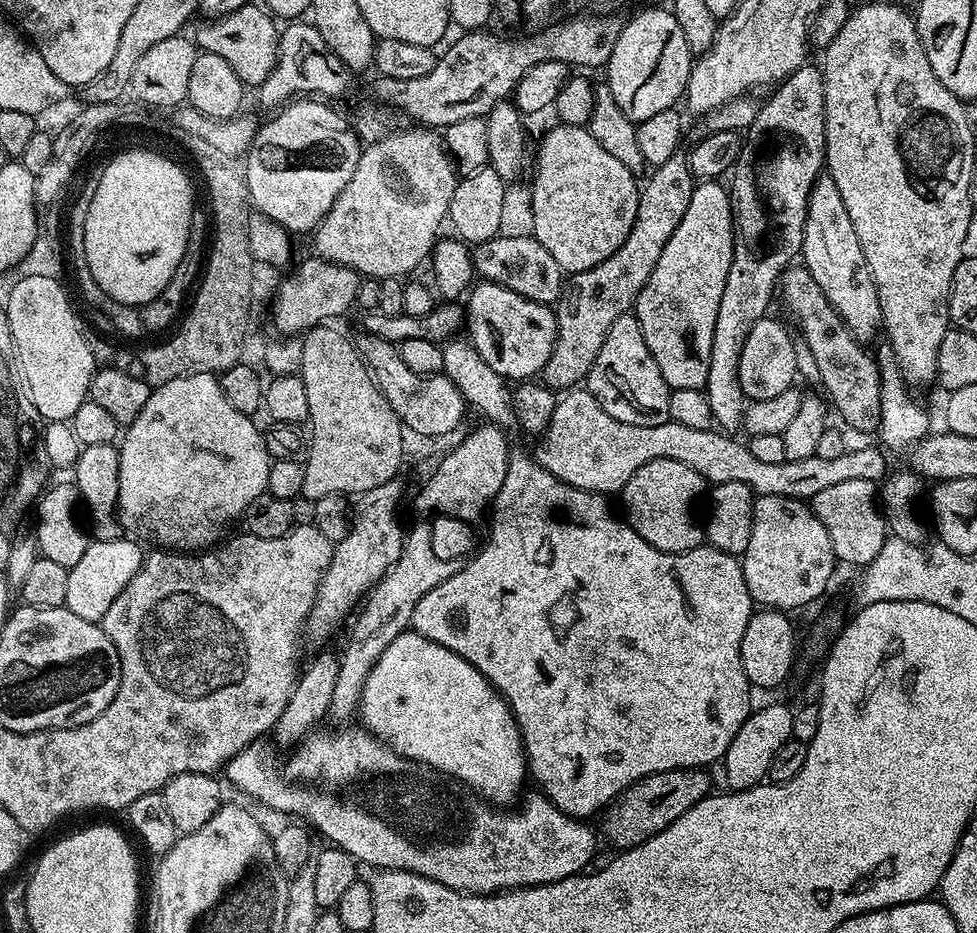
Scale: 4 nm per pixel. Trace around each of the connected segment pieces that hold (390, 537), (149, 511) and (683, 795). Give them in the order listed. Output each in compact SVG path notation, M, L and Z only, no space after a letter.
M403 479L382 482L382 486L374 486L374 490L359 493L360 500L350 512L350 523L346 538L338 542L332 549L332 561L316 591L316 604L308 615L307 627L311 640L316 644L324 643L340 628L340 619L344 616L344 608L351 604L359 605L364 600L369 588L375 586L398 562L400 551L404 545L405 529L400 529L396 521L396 511L400 508L400 495L404 492Z
M210 373L190 374L188 377L174 378L173 381L166 382L165 385L153 387L150 398L146 398L146 406L142 406L142 410L134 422L127 425L120 442L117 517L121 529L137 541L143 542L145 545L147 545L146 543L152 544L148 546L155 546L160 550L171 550L181 554L196 554L201 550L211 549L221 539L219 536L223 534L224 527L231 520L239 521L243 517L244 511L250 506L250 502L254 502L254 498L267 493L270 466L273 459L266 450L264 433L259 427L256 429L254 421L255 419L252 416L242 414L238 410L234 410L234 406L230 406L226 394L222 394L219 379Z
M675 768L669 772L655 772L634 782L625 792L621 792L607 808L603 809L604 821L601 822L599 831L602 836L602 831L604 831L605 838L616 847L616 850L627 850L654 838L654 834L666 830L666 826L670 826L670 822L682 818L682 814L686 814L686 810L690 810L690 806L694 806L709 795L710 788L708 788L706 773L704 768Z

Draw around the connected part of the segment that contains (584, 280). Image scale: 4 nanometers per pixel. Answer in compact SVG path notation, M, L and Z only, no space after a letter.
M683 155L655 165L651 172L652 177L645 184L643 181L638 214L626 242L622 242L606 262L590 270L571 273L561 287L560 298L554 305L556 348L542 373L543 383L553 390L572 390L579 385L576 384L579 380L580 383L587 381L594 358L598 358L598 350L602 350L610 326L614 326L614 318L625 315L635 305L636 295L646 286L654 266L658 266L658 258L662 258L666 242L670 242L670 234L678 230L686 206L690 206L694 181Z

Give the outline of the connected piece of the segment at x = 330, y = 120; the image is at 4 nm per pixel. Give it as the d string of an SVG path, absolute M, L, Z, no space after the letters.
M298 98L293 102L285 103L283 107L273 115L277 115L273 120L268 120L265 124L263 121L263 123L257 127L256 137L253 138L252 144L248 147L246 153L248 166L245 166L244 173L248 182L248 199L251 207L255 209L259 215L267 218L267 220L272 220L275 224L283 226L284 231L289 234L295 234L295 232L311 233L315 228L317 228L317 226L322 222L322 218L326 218L330 206L334 206L338 194L342 194L342 190L346 190L346 182L350 182L350 178L354 178L354 170L358 166L358 158L362 151L362 141L360 137L356 135L350 120L347 120L342 113L335 112L335 110L328 104L331 103L325 102L320 98Z

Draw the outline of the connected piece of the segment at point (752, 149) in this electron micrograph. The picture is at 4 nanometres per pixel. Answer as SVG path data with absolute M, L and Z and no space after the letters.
M806 62L775 85L773 92L776 93L764 105L757 107L754 122L746 129L740 156L730 173L735 246L715 318L710 368L704 387L715 425L728 434L739 431L743 425L746 397L738 366L745 338L754 322L767 315L781 273L800 253L808 195L826 164L823 71L812 62Z

